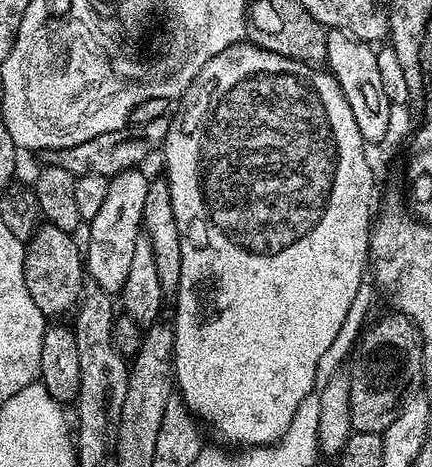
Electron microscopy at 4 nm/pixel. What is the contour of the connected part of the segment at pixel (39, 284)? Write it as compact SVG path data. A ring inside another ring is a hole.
M42 224L33 232L25 247L25 267L23 268L23 280L27 280L27 292L31 292L31 300L35 300L35 308L43 312L46 319L57 320L60 314L65 314L74 309L80 303L83 287L87 282L86 262L83 259L83 250L77 247L76 237L73 234L63 232L63 228L55 228L48 224Z

